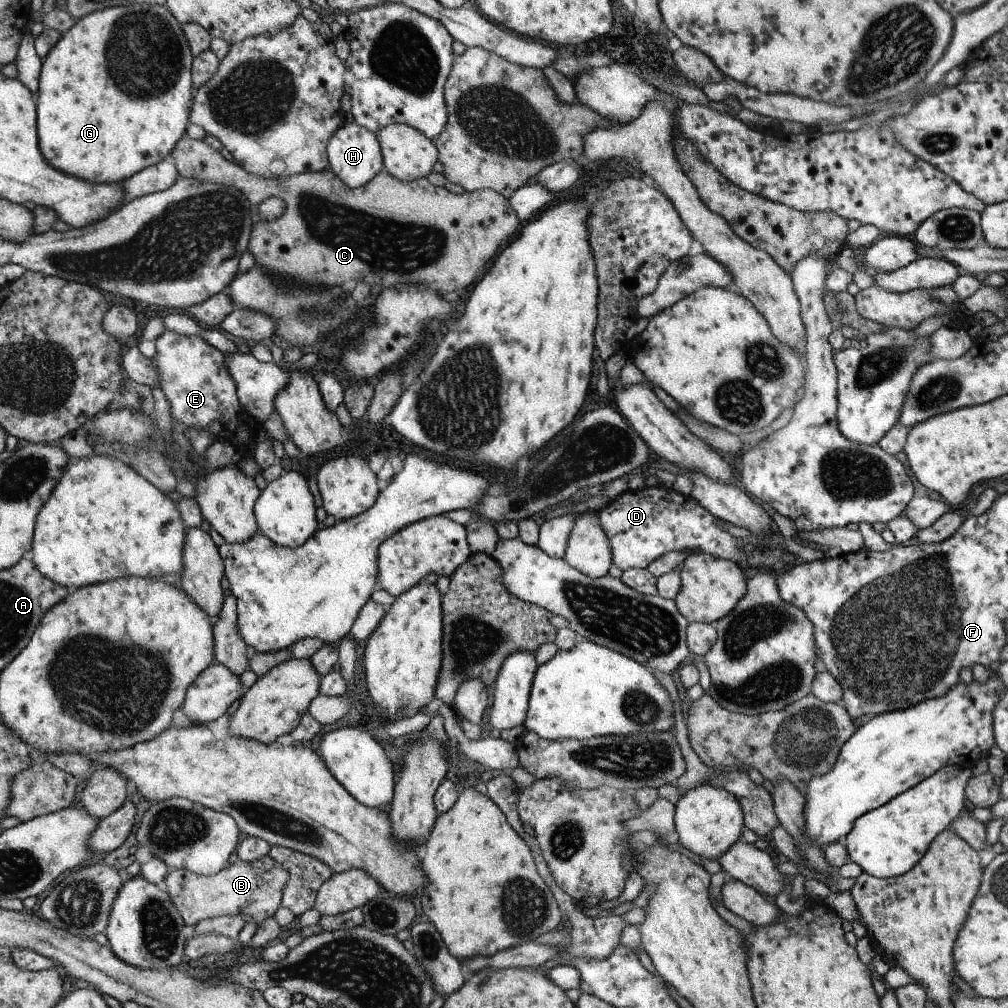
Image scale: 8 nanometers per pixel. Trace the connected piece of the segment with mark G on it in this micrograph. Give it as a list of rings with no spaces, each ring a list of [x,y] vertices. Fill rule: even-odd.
[[[136,4],[109,7],[92,12],[86,17],[76,20],[71,30],[62,34],[57,44],[42,60],[39,90],[36,97],[38,110],[38,126],[42,126],[42,150],[46,150],[46,158],[50,158],[52,166],[58,170],[66,170],[66,174],[74,174],[78,178],[90,178],[90,182],[124,182],[134,174],[141,173],[147,167],[169,160],[170,154],[177,147],[188,125],[188,116],[192,107],[192,54],[186,42],[186,36],[177,22],[177,18],[164,5]]]

